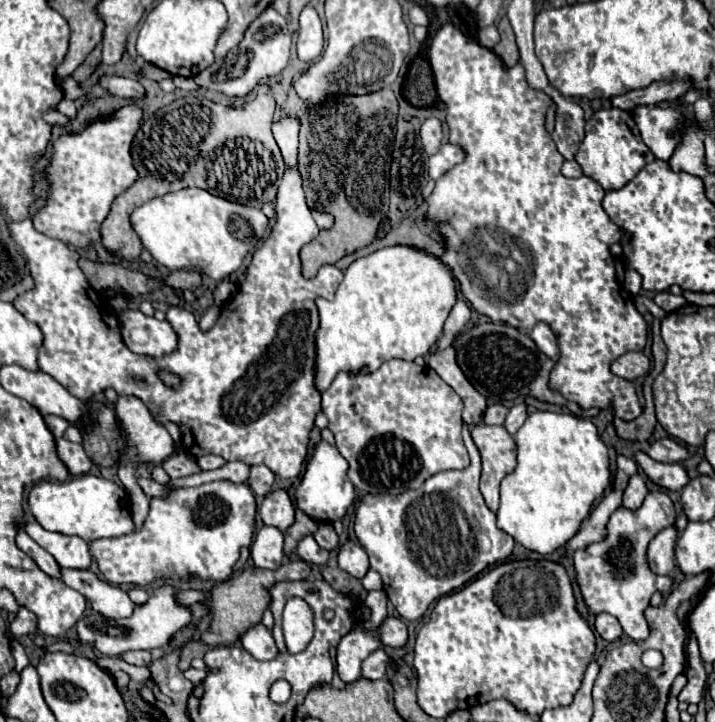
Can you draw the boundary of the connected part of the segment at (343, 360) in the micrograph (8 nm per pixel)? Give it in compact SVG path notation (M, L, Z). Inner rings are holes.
M395 244L389 248L381 248L369 256L357 258L345 270L345 278L337 288L335 300L329 302L319 298L315 302L321 318L321 326L317 332L319 368L317 368L315 386L323 392L329 388L329 384L341 370L357 370L365 364L373 372L385 360L391 358L415 360L417 356L427 354L441 336L443 322L447 320L451 308L457 302L457 282L453 270L437 256L415 246Z

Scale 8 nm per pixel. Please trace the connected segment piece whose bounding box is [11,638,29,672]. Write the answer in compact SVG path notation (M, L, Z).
M11 638L11 650L13 650L13 658L15 658L15 662L17 662L15 670L17 670L17 672L21 672L21 670L29 664L29 658L27 658L27 654L25 654L23 646L21 646L17 640L13 640L13 638Z

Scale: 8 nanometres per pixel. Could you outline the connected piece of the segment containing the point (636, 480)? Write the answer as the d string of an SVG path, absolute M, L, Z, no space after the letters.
M639 474L631 476L631 480L625 488L625 494L623 494L623 506L629 508L629 510L635 510L643 504L645 496L647 496L647 486L645 486L643 478Z

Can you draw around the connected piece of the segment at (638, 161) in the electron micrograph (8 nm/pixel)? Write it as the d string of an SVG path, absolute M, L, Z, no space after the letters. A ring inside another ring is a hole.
M605 108L589 118L585 126L585 138L579 146L579 152L575 154L575 160L585 176L597 180L605 190L617 190L627 184L627 180L631 180L647 162L655 160L655 156L643 144L637 124L629 112L619 108Z

